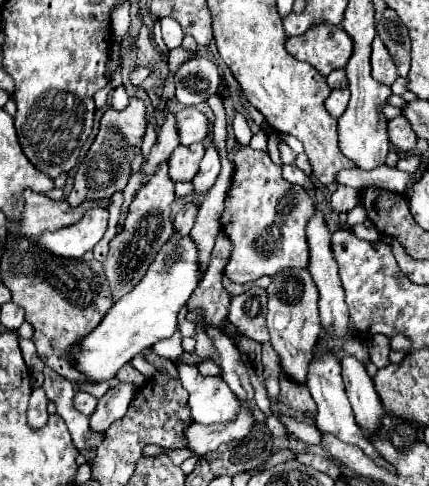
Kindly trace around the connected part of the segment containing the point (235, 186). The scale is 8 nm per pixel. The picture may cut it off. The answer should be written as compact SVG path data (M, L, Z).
M239 148L235 152L235 164L237 172L233 174L231 190L225 198L225 212L221 216L223 232L233 242L233 254L225 268L225 276L229 276L233 282L253 282L261 276L275 276L279 270L287 268L307 268L309 266L309 246L307 246L307 220L311 214L315 214L315 202L311 196L297 184L291 184L283 178L281 168L271 162L271 158L265 152L257 152L253 148Z

